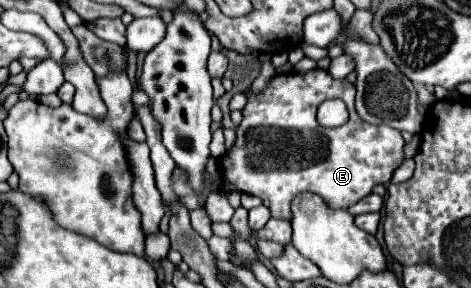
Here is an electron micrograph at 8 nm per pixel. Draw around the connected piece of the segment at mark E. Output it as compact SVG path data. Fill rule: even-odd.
M311 70L305 74L289 72L275 74L261 92L245 90L247 104L243 108L243 122L237 126L237 140L231 150L227 150L217 162L217 178L221 184L229 182L237 192L259 196L269 202L269 210L275 218L291 220L291 200L299 192L315 192L331 208L349 208L353 202L371 194L375 184L387 186L393 170L403 162L405 140L401 132L389 126L375 126L365 120L355 110L355 86L347 80L335 80L327 70ZM329 98L339 98L347 104L349 122L339 128L323 128L317 122L317 108Z

